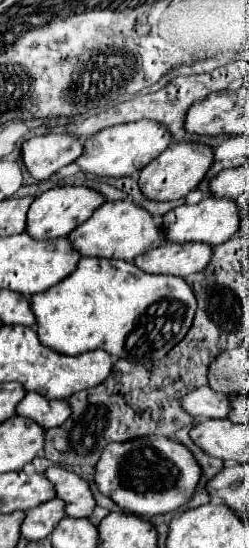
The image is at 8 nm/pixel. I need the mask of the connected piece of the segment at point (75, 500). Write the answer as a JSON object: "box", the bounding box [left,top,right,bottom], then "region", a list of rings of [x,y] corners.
{"box":[46,467,96,517],"region":[[[62,467],[46,469],[46,477],[54,483],[58,497],[66,501],[66,515],[68,517],[90,517],[96,499],[90,491],[90,483],[74,471]]]}

